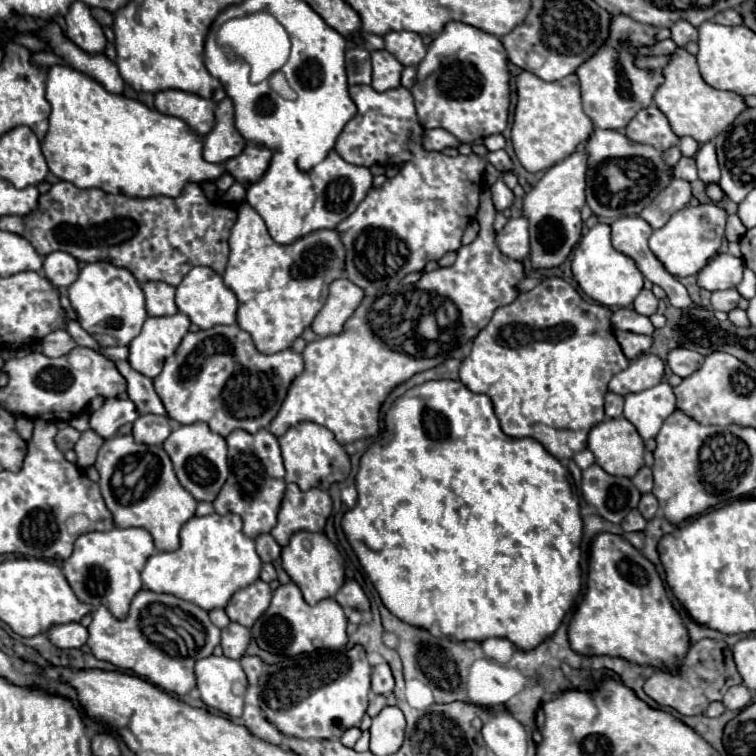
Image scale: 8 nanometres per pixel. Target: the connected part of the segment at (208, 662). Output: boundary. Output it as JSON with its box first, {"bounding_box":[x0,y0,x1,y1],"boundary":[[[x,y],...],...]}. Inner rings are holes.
{"bounding_box":[194,656,248,716],"boundary":[[[208,656],[196,662],[194,674],[200,698],[206,706],[228,716],[242,716],[244,690],[248,682],[238,660]]]}

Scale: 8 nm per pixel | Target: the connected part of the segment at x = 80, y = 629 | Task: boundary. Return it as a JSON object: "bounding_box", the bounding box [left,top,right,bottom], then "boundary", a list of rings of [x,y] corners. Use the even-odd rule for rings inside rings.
{"bounding_box":[46,624,88,648],"boundary":[[[60,624],[50,626],[46,636],[56,648],[80,648],[88,640],[88,630],[82,624]]]}

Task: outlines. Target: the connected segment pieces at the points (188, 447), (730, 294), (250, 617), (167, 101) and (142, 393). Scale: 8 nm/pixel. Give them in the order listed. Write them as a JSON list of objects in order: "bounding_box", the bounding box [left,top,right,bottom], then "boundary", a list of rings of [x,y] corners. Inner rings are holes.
[{"bounding_box":[164,424,230,502],"boundary":[[[186,424],[186,426],[178,426],[168,440],[164,442],[164,450],[168,452],[172,464],[174,464],[174,472],[180,480],[180,484],[200,502],[214,502],[214,498],[218,496],[220,488],[224,486],[230,470],[228,470],[228,462],[226,462],[226,440],[214,432],[210,432],[210,428],[206,428],[206,424]]]},{"bounding_box":[710,290,740,312],"boundary":[[[718,290],[718,292],[712,292],[710,306],[712,306],[712,310],[730,312],[738,306],[738,300],[740,300],[740,294],[736,290]]]},{"bounding_box":[226,580,272,628],"boundary":[[[256,580],[254,584],[238,590],[230,604],[226,606],[226,612],[232,622],[238,622],[246,628],[252,628],[254,620],[262,616],[262,612],[268,608],[272,600],[272,590],[264,580]]]},{"bounding_box":[154,90,214,136],"boundary":[[[162,90],[154,100],[162,114],[180,118],[194,134],[206,136],[214,126],[214,100],[184,90]]]},{"bounding_box":[116,360,166,416],"boundary":[[[120,360],[116,362],[118,370],[122,372],[122,376],[126,378],[128,382],[128,396],[130,400],[136,404],[136,408],[142,412],[142,414],[160,414],[160,416],[166,416],[166,408],[162,404],[162,400],[158,398],[158,394],[154,392],[154,386],[152,386],[152,380],[134,372],[130,368],[130,364],[126,364],[126,360]]]}]

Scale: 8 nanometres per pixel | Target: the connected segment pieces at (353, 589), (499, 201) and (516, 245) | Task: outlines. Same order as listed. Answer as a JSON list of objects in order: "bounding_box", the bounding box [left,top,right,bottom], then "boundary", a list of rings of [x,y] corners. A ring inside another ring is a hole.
[{"bounding_box":[334,580,370,612],"boundary":[[[346,580],[346,584],[338,590],[338,594],[334,596],[334,600],[340,606],[350,606],[350,608],[360,610],[360,612],[368,612],[370,610],[370,602],[368,602],[366,594],[362,592],[362,588],[358,586],[358,582],[354,582],[354,580]]]},{"bounding_box":[488,178,514,210],"boundary":[[[498,178],[492,186],[488,186],[488,190],[492,192],[492,200],[494,200],[494,206],[496,206],[496,210],[504,210],[504,208],[508,208],[510,204],[512,204],[512,200],[514,200],[514,194],[512,194],[512,190]]]},{"bounding_box":[496,218,530,260],"boundary":[[[510,218],[506,226],[496,234],[496,246],[512,260],[524,260],[530,254],[528,224],[526,218]]]}]

